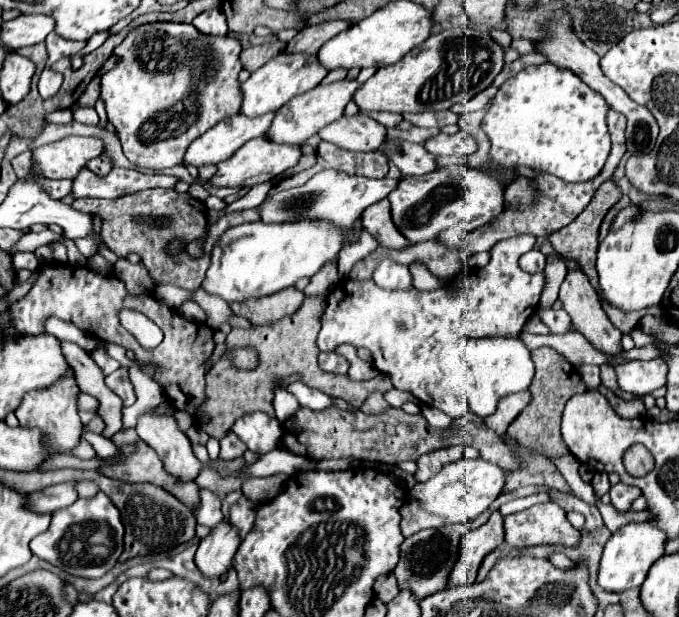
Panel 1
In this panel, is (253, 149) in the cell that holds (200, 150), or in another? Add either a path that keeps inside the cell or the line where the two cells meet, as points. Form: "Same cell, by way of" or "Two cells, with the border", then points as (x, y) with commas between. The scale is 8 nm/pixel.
Two cells, with the border (217, 165), (231, 158), (232, 154), (235, 154), (248, 140), (266, 135)

